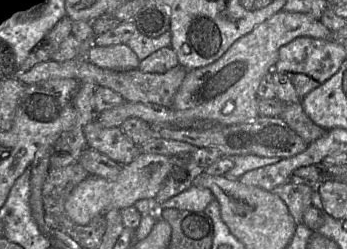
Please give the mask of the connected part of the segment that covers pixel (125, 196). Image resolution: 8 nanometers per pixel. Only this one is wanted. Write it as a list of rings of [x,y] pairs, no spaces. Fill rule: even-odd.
[[[140,152],[131,163],[122,166],[115,180],[89,175],[81,181],[66,199],[65,211],[73,222],[88,225],[95,217],[105,216],[111,209],[121,210],[133,206],[140,199],[155,198],[172,167],[170,156]]]

